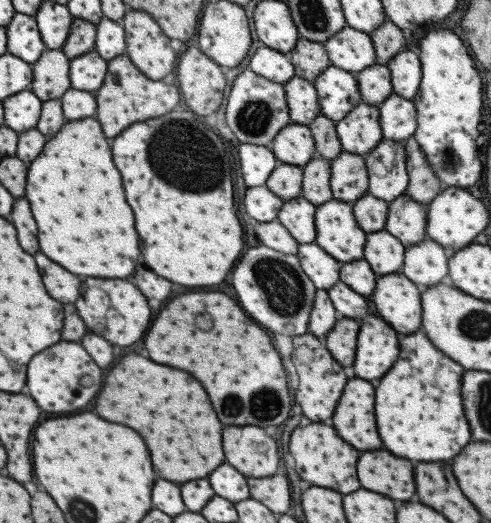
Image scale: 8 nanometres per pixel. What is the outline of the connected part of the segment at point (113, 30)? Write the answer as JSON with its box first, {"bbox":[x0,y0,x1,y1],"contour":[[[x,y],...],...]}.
{"bbox":[94,16,124,61],"contour":[[[102,16],[96,24],[94,51],[106,61],[124,55],[124,27],[119,22]]]}

